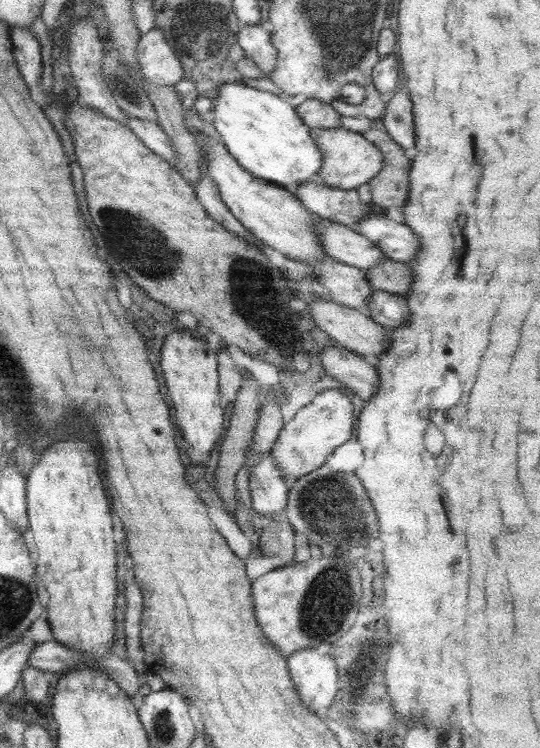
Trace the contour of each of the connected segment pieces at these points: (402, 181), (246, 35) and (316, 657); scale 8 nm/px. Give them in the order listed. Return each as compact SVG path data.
M391 139L375 141L373 145L379 149L383 157L383 166L369 182L366 182L371 194L370 204L375 209L387 210L392 207L401 210L407 200L410 154Z
M261 23L241 26L235 34L235 43L240 46L245 58L249 58L265 77L275 64L275 47L270 42L270 30Z
M305 648L289 654L285 660L291 683L299 696L301 703L314 714L321 714L329 706L335 706L337 695L337 673L335 662L329 654L318 654L315 648Z

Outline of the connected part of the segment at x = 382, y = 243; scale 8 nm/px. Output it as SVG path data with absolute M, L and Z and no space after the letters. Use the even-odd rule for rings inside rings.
M373 211L369 216L365 216L358 222L355 227L358 234L367 238L369 242L375 244L375 247L385 255L385 258L392 260L393 262L411 262L413 256L419 252L419 240L417 236L411 231L405 224L398 224L386 218L382 212Z

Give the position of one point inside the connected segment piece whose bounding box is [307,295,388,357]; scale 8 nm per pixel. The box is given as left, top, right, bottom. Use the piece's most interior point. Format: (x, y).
(347, 328)

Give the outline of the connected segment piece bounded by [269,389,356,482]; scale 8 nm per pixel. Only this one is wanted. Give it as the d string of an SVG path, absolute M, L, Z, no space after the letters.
M327 389L318 392L303 408L282 425L275 444L269 453L279 467L283 482L293 477L299 478L323 464L326 456L340 444L347 442L355 426L353 404L345 389Z

